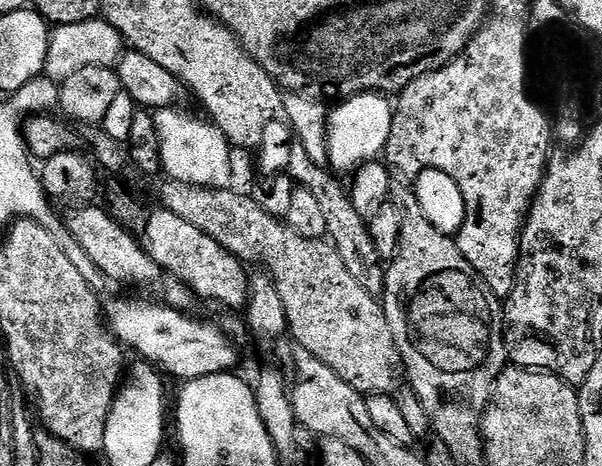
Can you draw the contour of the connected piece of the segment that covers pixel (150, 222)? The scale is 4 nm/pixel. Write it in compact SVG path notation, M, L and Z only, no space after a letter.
M159 206L153 208L144 220L144 233L138 236L144 252L150 254L168 276L181 280L201 301L213 300L224 308L243 309L248 303L250 276L247 271L244 273L242 261L214 242L210 234L202 234L202 230L190 226L190 222L182 222L178 214L170 214Z

